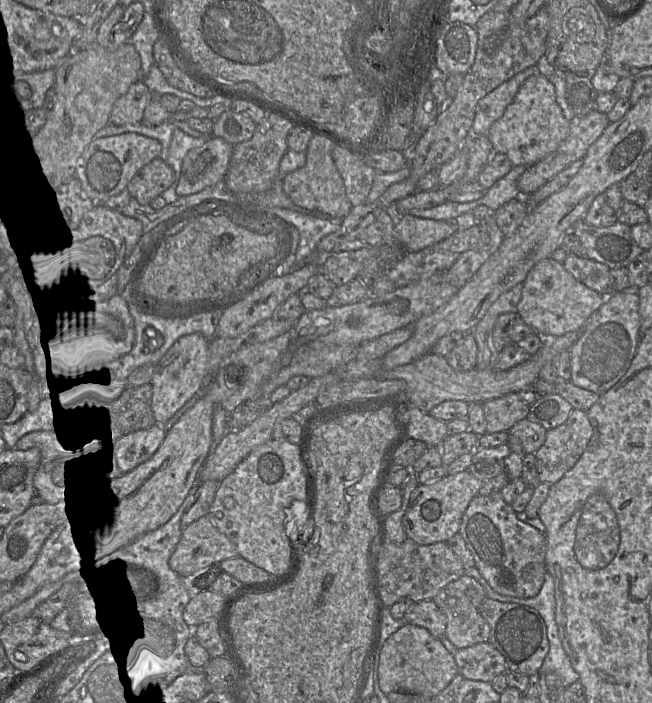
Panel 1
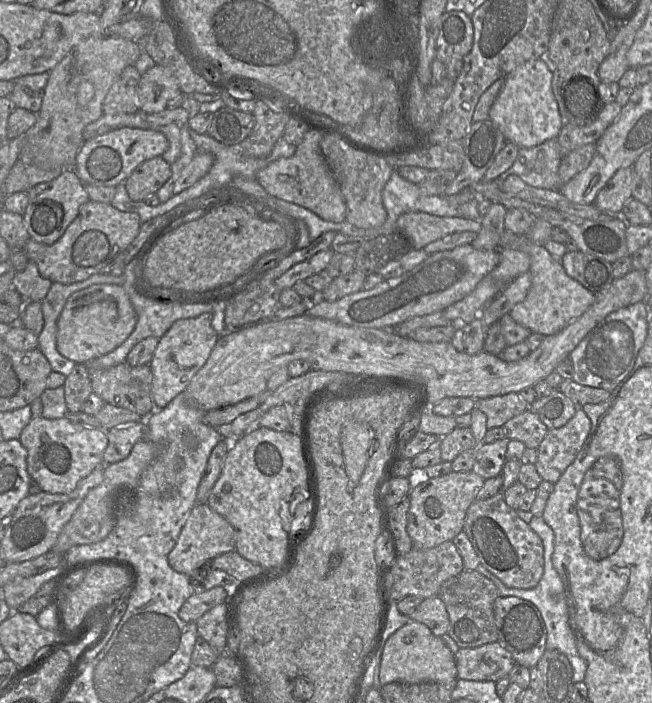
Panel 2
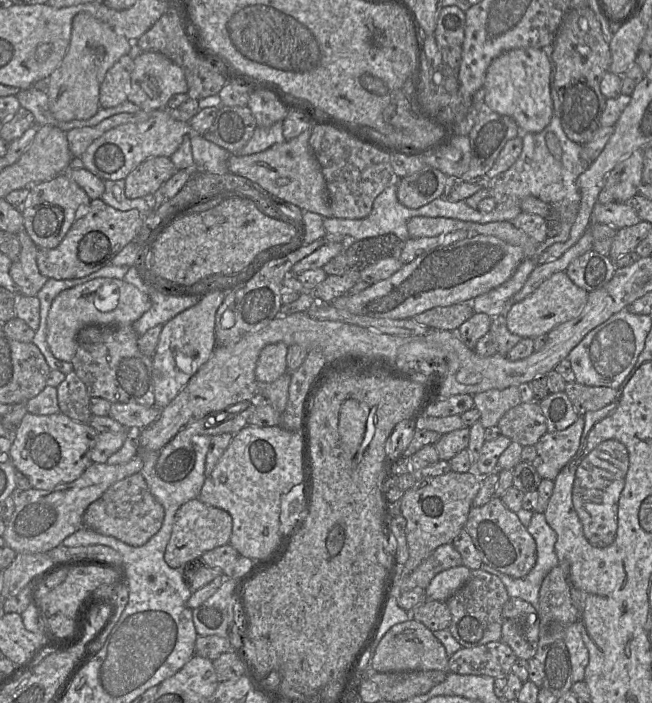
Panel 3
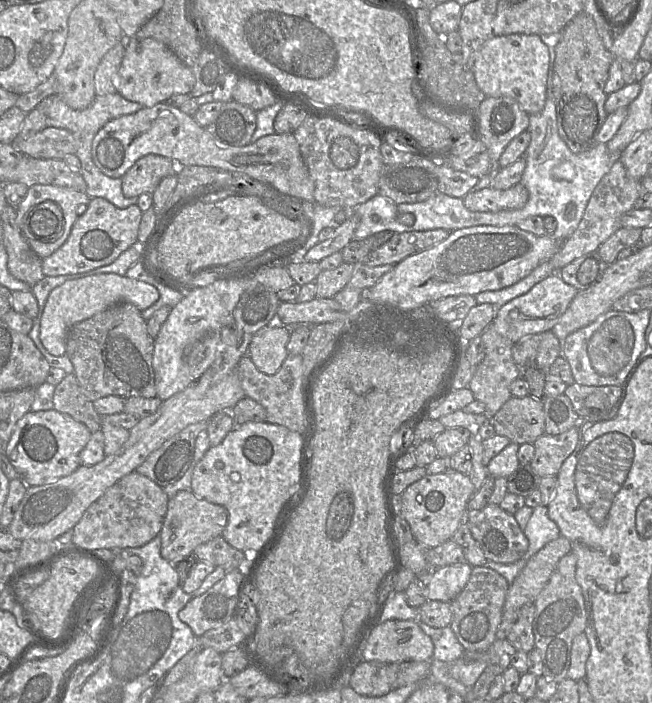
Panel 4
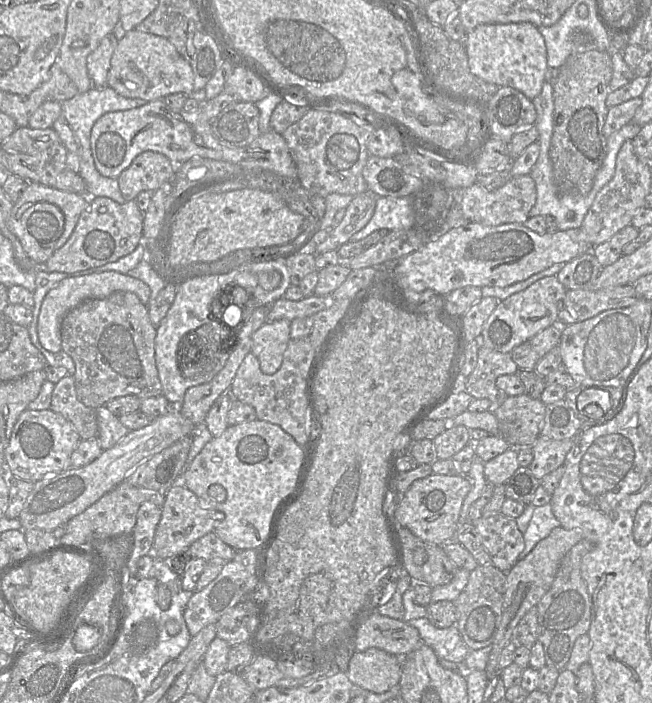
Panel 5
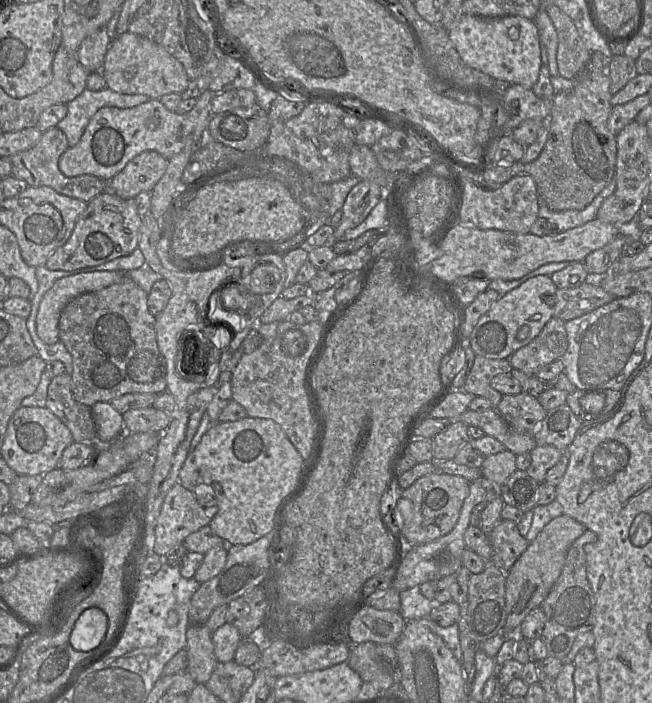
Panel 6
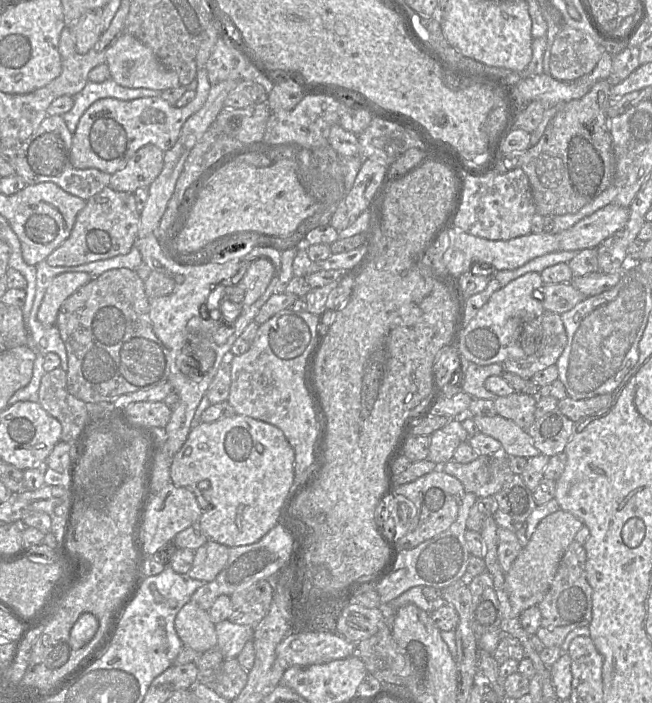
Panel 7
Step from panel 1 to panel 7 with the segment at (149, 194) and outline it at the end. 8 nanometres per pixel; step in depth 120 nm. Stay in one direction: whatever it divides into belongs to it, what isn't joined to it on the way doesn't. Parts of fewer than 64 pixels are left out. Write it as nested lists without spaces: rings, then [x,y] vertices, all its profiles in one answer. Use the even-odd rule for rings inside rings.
[[[147,144],[138,149],[121,170],[110,176],[109,187],[117,192],[134,193],[138,188],[149,187],[163,168],[164,152]]]

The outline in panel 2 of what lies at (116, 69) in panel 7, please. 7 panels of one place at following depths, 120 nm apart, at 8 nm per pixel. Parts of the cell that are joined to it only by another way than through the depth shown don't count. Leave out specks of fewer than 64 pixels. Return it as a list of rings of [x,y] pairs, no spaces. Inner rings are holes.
[[[154,65],[141,75],[137,86],[139,110],[153,114],[167,108],[167,101],[181,94],[176,78],[169,69]]]

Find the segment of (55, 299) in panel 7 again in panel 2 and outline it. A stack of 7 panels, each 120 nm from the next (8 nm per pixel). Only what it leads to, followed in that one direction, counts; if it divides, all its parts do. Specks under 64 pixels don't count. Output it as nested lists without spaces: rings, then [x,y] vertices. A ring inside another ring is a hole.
[[[97,284],[74,292],[57,322],[56,347],[65,358],[85,364],[120,346],[133,332],[137,314],[122,285]]]

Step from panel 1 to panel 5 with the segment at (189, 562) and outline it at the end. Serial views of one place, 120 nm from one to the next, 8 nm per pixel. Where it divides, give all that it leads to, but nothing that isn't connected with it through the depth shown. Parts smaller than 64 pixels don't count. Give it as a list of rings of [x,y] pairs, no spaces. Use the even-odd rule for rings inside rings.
[[[172,486],[165,494],[162,516],[156,528],[152,544],[152,553],[162,560],[182,554],[196,540],[208,533],[214,532],[217,527],[217,521],[222,521],[223,519],[223,512],[213,512],[207,508],[204,502],[186,486]]]

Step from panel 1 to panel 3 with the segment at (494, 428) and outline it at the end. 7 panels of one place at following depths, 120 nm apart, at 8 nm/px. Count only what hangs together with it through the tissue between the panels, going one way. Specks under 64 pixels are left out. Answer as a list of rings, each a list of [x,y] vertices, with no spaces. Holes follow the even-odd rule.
[[[517,386],[487,390],[474,394],[473,399],[480,411],[479,422],[485,429],[497,425],[508,410],[522,402]]]

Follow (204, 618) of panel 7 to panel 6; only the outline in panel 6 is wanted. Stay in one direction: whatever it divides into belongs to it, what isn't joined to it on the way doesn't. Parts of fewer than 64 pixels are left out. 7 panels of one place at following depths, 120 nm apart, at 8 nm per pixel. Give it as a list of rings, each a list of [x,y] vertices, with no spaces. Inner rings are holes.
[[[206,624],[190,625],[186,632],[188,672],[197,684],[206,684],[218,664],[212,632]]]

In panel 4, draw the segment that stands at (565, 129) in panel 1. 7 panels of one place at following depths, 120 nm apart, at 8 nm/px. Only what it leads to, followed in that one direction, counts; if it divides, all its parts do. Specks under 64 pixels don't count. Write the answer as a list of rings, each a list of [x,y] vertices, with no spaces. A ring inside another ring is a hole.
[[[509,34],[487,40],[476,52],[475,81],[486,97],[514,99],[528,115],[540,113],[547,99],[549,49],[536,34]]]

